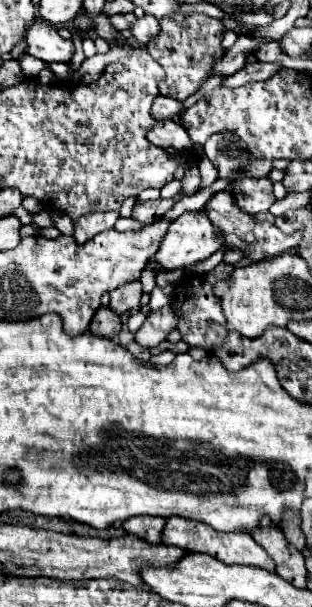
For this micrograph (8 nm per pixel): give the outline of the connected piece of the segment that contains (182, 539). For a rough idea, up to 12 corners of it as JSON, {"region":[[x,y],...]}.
{"region":[[166,520],[162,544],[224,564],[276,572],[248,532],[214,532],[198,520]]}

